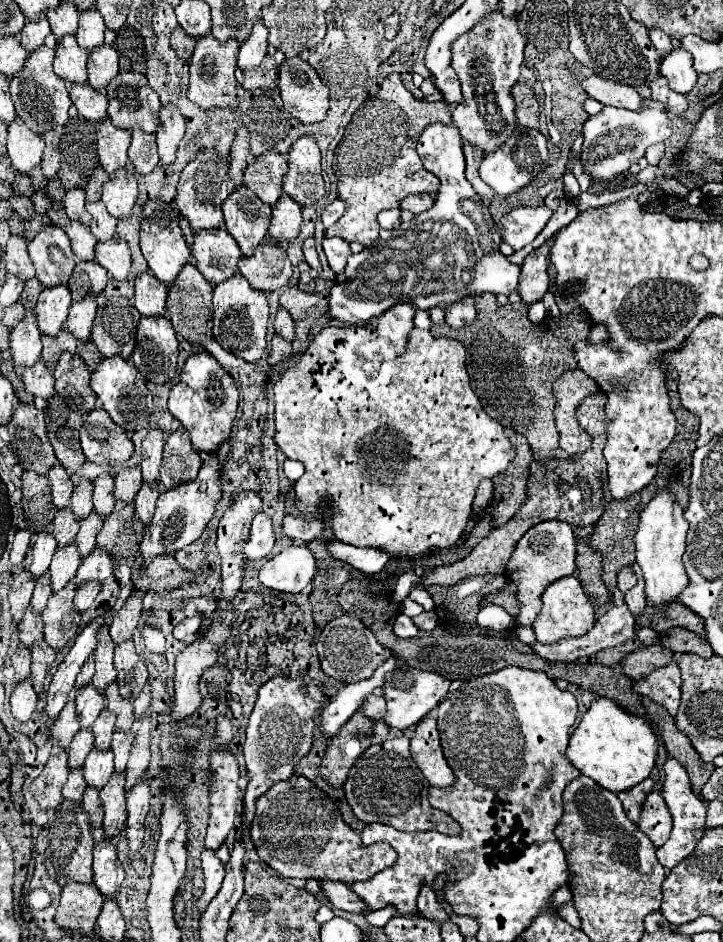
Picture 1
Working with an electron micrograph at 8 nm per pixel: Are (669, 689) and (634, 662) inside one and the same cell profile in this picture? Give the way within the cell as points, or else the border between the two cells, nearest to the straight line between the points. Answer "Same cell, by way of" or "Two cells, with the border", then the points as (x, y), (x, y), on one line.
Two cells, with the border (633, 681), (645, 679), (650, 672), (656, 671), (656, 668), (667, 666), (668, 662), (675, 657)

